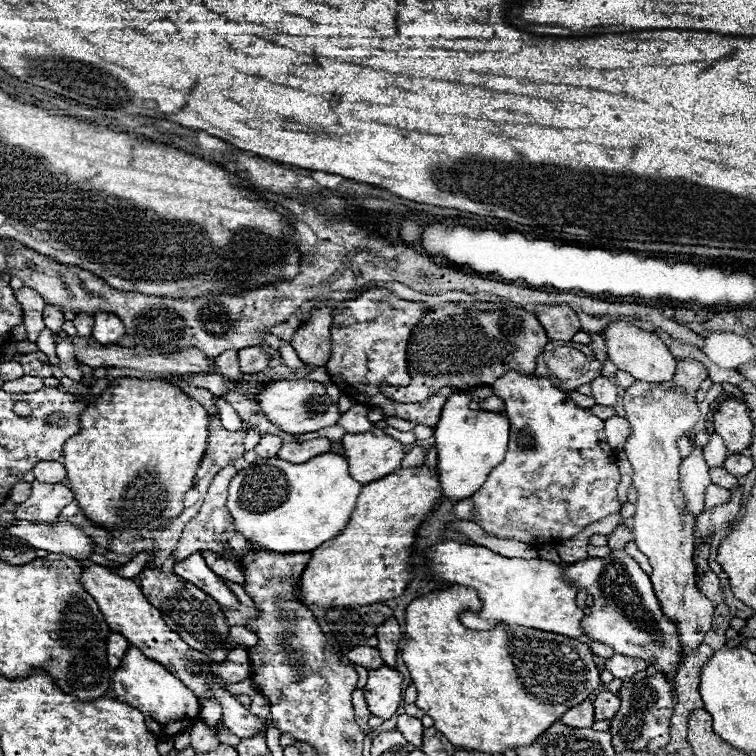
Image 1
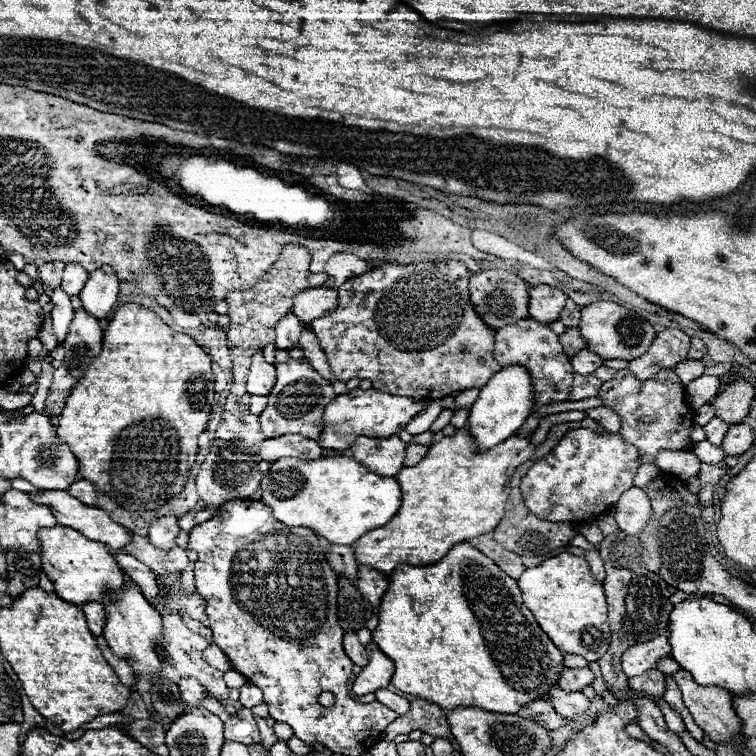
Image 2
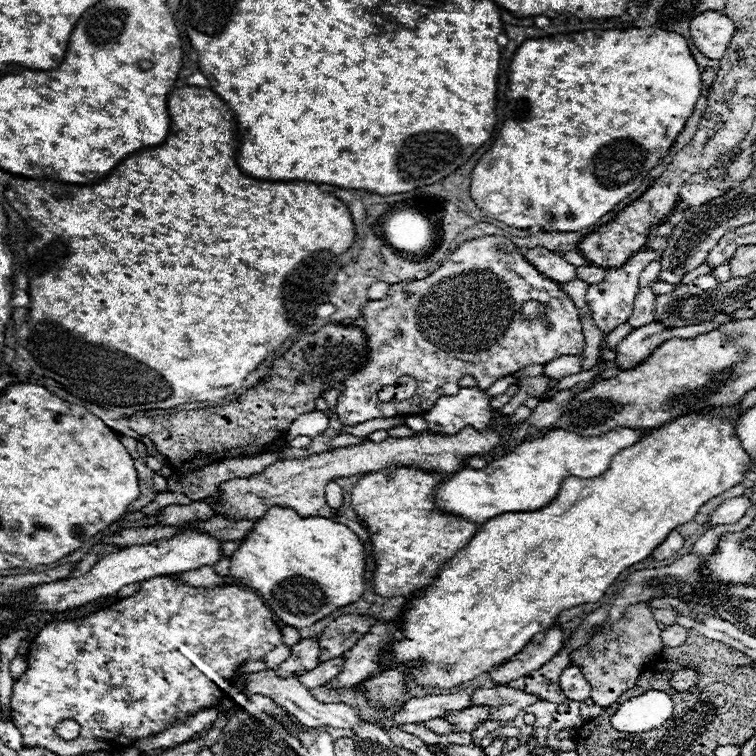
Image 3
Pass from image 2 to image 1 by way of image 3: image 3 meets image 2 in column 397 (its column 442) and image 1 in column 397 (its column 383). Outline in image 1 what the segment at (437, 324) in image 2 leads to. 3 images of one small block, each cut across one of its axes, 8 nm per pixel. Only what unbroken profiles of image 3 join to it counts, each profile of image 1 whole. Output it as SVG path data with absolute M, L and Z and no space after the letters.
M370 288L362 292L356 300L338 302L332 320L332 356L326 364L326 370L336 386L342 388L342 394L356 404L368 408L380 408L384 416L396 416L408 420L412 424L424 424L434 428L440 420L440 412L444 408L446 398L454 392L454 388L442 388L436 396L430 396L426 402L418 404L402 404L386 398L380 392L380 386L386 382L390 386L406 386L408 384L408 368L406 368L406 344L414 324L424 318L426 310L422 302L408 302L396 298L392 292L384 288Z

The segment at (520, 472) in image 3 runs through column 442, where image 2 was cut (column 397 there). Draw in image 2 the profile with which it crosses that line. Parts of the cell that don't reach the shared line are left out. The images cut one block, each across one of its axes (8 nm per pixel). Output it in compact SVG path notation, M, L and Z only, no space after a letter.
M348 456L312 462L280 458L270 466L262 480L262 502L272 508L278 522L310 528L332 544L352 546L366 532L388 524L398 512L400 500L402 492L396 478L378 476Z

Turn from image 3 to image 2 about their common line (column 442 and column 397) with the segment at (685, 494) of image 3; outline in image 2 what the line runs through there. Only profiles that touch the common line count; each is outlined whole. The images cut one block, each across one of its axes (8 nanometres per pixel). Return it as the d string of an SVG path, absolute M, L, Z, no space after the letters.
M468 542L456 544L440 562L430 566L398 564L390 574L390 586L382 596L378 616L380 624L372 632L372 638L396 664L392 684L444 710L474 706L498 714L516 714L532 700L540 700L558 682L558 672L564 668L562 652L522 604L522 592L516 580L506 576L494 560Z

